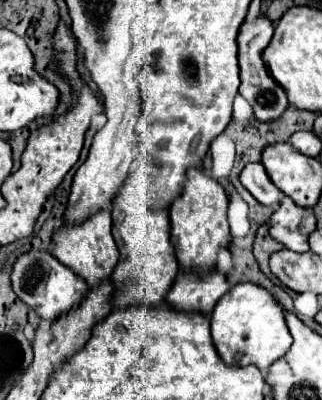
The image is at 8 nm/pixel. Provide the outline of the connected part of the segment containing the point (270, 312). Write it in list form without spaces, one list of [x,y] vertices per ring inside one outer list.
[[[240,282],[230,288],[212,310],[210,322],[214,346],[228,366],[256,366],[266,370],[292,346],[292,336],[284,324],[278,300],[268,290],[250,282]]]

